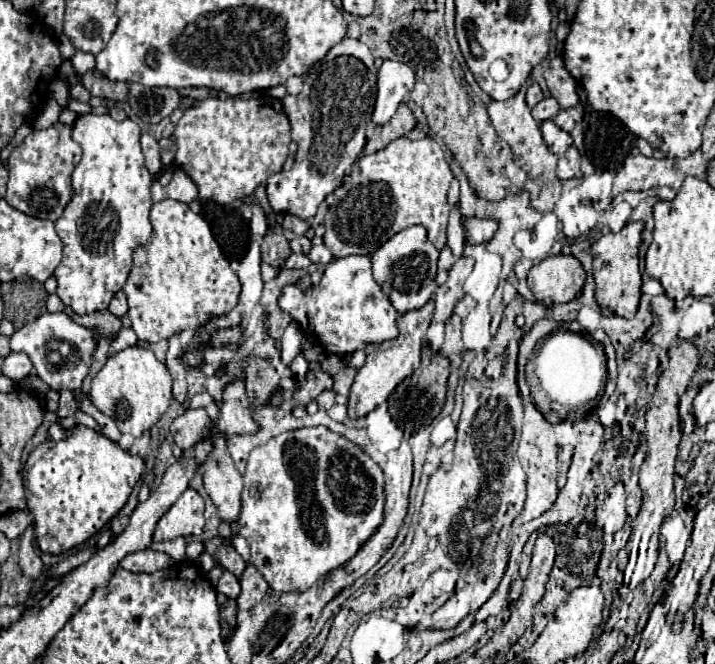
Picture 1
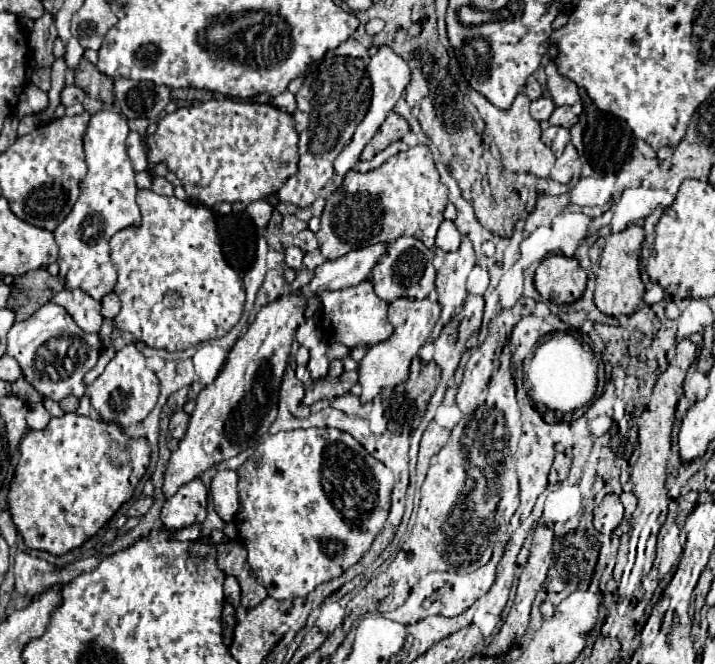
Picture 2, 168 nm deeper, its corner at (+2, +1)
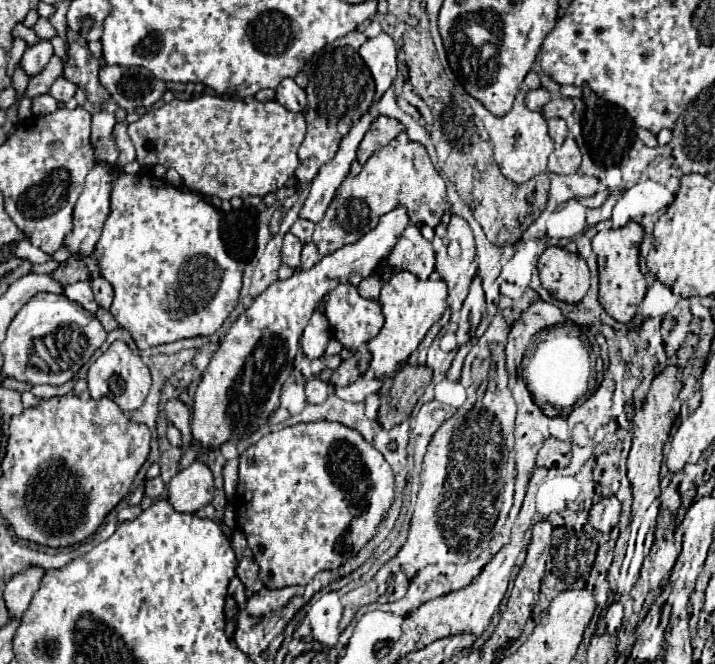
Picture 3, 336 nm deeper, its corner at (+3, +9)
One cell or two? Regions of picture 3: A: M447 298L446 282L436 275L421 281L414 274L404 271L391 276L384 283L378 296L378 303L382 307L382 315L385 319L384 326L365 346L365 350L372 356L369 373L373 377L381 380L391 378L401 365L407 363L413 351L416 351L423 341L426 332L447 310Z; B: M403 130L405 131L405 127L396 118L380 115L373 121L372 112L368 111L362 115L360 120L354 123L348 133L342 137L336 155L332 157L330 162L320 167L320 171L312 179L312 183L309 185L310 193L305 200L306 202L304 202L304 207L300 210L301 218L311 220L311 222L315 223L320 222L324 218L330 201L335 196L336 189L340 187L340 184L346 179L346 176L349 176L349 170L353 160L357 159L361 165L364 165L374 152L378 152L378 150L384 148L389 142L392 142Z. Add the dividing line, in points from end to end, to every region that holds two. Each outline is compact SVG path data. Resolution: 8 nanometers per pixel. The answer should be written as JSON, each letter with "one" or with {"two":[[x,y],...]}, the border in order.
{"A":"one","B":{"two":[[373,121],[357,145],[357,158]]}}

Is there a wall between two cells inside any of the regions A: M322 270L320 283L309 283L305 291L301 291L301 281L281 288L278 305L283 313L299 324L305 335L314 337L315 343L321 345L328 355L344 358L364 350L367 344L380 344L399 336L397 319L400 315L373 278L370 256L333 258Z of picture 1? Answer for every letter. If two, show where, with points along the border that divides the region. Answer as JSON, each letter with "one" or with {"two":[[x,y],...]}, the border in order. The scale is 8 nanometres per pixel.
{"A":"one"}

